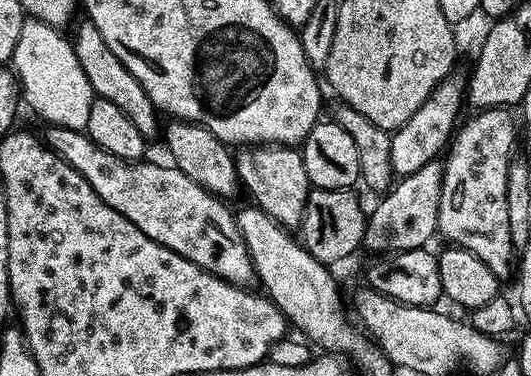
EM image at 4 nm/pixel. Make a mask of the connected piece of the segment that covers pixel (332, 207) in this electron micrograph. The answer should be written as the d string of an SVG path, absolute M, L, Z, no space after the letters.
M314 188L308 194L308 202L304 206L304 218L300 229L300 243L320 263L335 266L341 260L346 260L357 248L363 247L362 239L368 219L367 213L362 212L362 204L350 190L337 188Z

